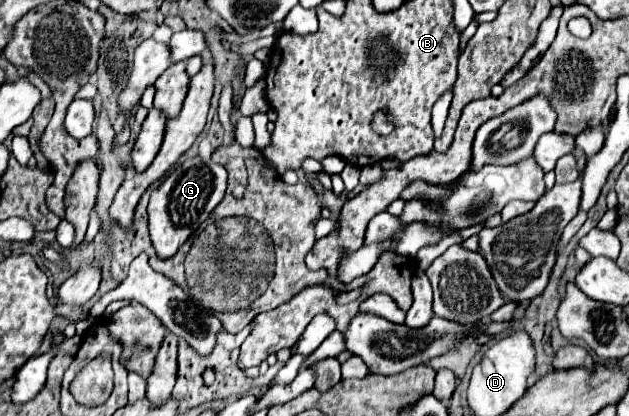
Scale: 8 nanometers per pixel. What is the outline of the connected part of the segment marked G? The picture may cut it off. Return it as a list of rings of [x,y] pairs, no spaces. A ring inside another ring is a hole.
[[[185,159],[169,169],[163,183],[153,189],[149,201],[149,233],[159,259],[173,257],[179,247],[207,221],[209,213],[223,201],[227,189],[227,171],[217,163],[201,163],[195,159]]]

